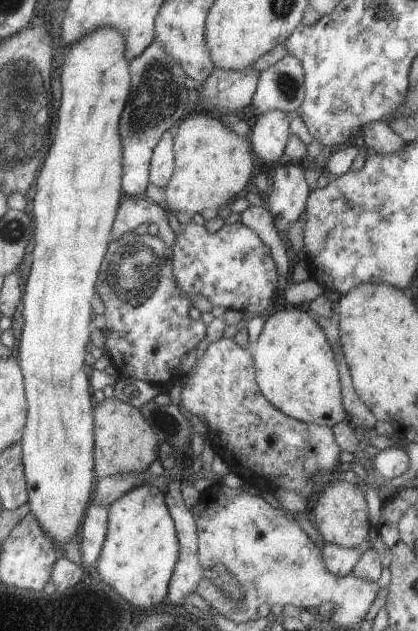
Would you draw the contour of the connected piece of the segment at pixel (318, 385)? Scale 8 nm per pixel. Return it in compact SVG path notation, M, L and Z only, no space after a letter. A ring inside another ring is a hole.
M306 306L288 307L272 314L266 320L258 340L252 345L255 362L255 379L259 389L278 410L296 420L332 428L337 422L348 418L343 405L343 392L338 370L337 358L327 339L324 327L313 318L313 313Z

